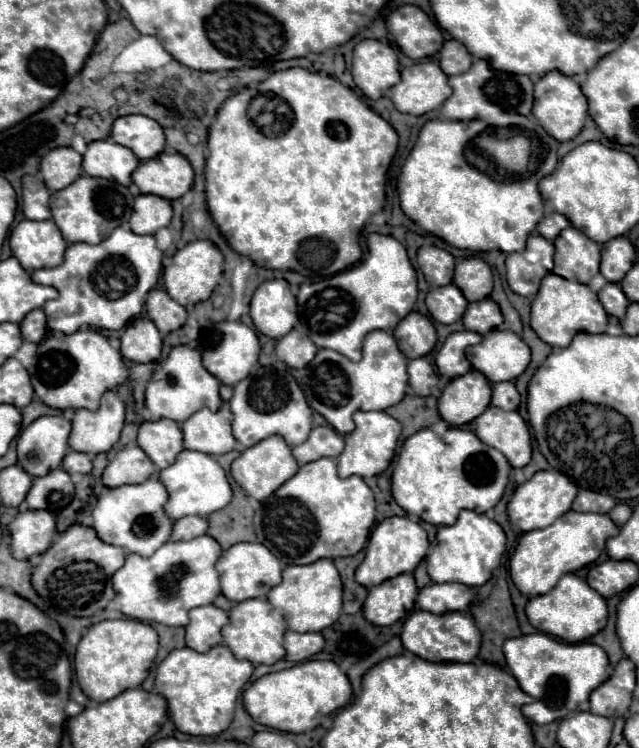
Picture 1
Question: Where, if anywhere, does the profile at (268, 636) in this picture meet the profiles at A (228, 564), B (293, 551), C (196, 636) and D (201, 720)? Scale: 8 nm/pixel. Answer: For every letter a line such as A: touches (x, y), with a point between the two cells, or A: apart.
A: touches (249, 599)
B: apart
C: touches (224, 625)
D: touches (237, 657)

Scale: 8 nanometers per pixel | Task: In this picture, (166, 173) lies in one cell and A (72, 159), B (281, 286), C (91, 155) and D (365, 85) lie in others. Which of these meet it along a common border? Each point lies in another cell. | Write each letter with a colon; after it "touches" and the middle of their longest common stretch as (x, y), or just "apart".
A: apart
B: apart
C: touches (134, 171)
D: apart

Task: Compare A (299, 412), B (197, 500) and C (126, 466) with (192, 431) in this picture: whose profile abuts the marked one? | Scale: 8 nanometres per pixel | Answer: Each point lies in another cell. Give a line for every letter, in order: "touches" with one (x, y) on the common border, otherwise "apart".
A: touches (231, 425)
B: touches (200, 451)
C: apart

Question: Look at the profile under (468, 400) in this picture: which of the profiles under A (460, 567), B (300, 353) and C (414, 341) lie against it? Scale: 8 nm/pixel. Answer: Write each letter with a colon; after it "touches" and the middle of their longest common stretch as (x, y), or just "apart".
A: apart
B: apart
C: apart

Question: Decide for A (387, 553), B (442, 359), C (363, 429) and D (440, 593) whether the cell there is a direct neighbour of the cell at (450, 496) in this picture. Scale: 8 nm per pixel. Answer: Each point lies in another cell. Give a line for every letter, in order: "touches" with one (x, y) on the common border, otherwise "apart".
A: touches (413, 518)
B: apart
C: touches (396, 452)
D: apart

